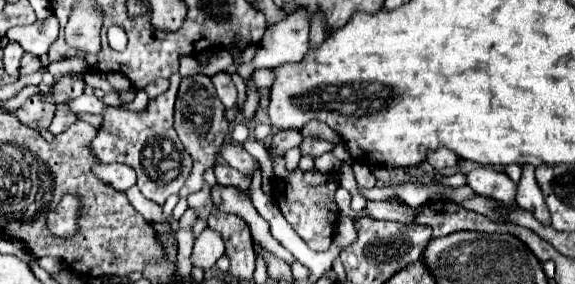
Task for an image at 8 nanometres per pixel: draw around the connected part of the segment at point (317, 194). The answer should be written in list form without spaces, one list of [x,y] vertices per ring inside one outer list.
[[[273,158],[275,162],[275,182],[272,192],[286,220],[291,220],[293,230],[305,240],[311,250],[327,250],[331,246],[335,222],[337,222],[337,204],[333,200],[335,190],[339,188],[339,178],[321,174],[317,170],[311,172],[285,172],[283,158]]]

